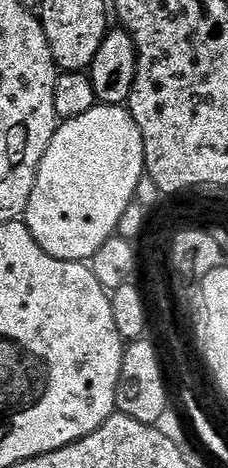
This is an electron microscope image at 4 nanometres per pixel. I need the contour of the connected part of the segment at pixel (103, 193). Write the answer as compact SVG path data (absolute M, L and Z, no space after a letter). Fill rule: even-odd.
M97 105L81 117L64 119L55 128L53 141L45 149L45 157L39 166L37 181L29 197L25 222L33 233L37 245L58 259L65 261L89 261L119 230L121 213L136 202L139 182L145 178L145 145L137 121L133 121L126 106Z

